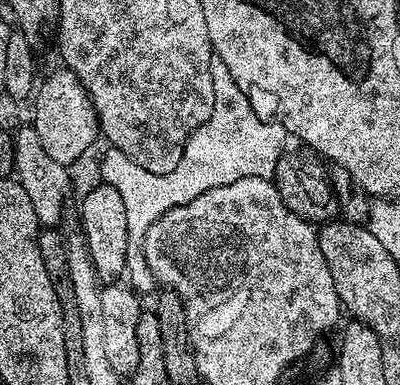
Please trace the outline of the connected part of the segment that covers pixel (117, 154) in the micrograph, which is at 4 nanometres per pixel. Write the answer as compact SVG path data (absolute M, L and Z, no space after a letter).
M218 61L212 65L214 81L214 113L210 113L210 121L199 127L188 138L182 153L182 161L170 169L170 173L155 175L144 171L126 153L117 147L109 146L108 152L100 159L99 178L106 185L118 189L122 202L126 204L126 229L128 230L128 252L126 253L127 286L137 293L145 293L157 286L157 281L150 273L150 267L144 260L144 248L141 240L146 229L158 221L170 209L186 205L194 201L206 189L218 189L222 185L230 185L230 181L242 181L242 177L272 177L276 174L276 160L286 150L286 132L283 127L272 121L260 119L254 113L246 93L238 89L234 77L230 77L230 69Z

